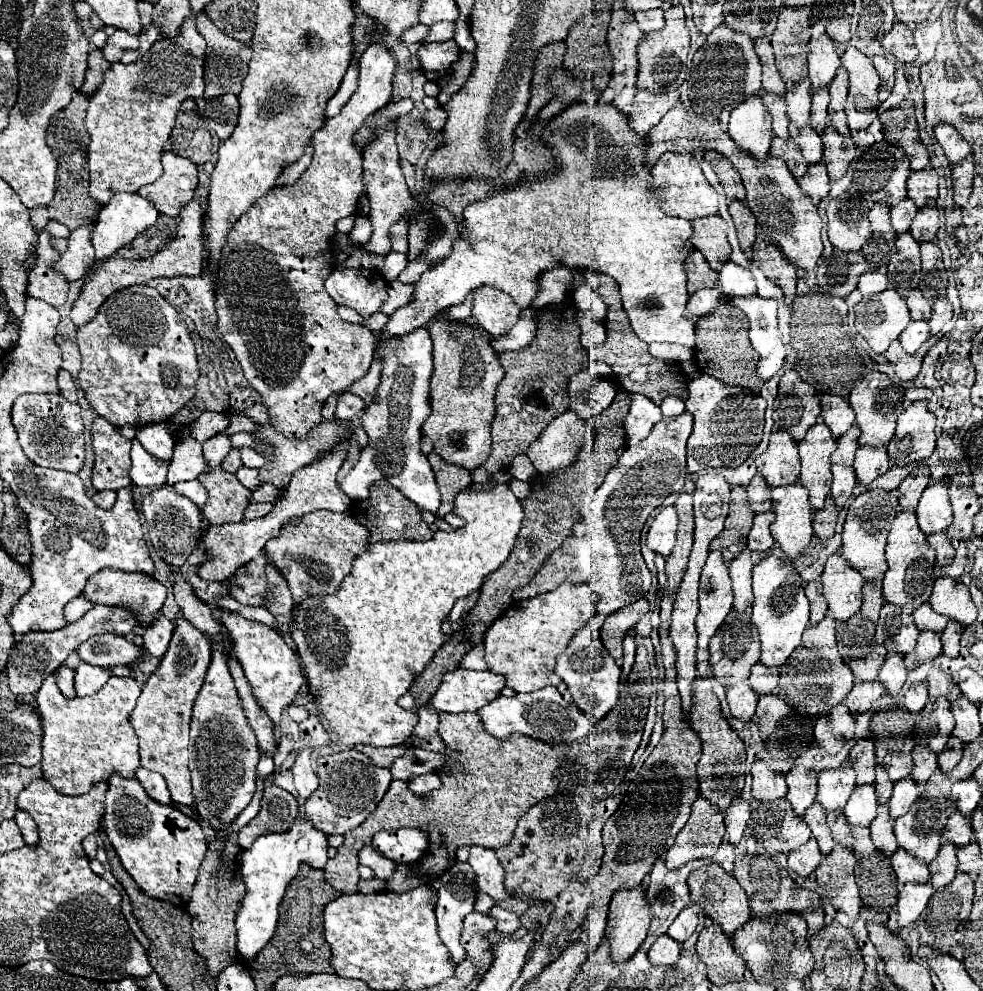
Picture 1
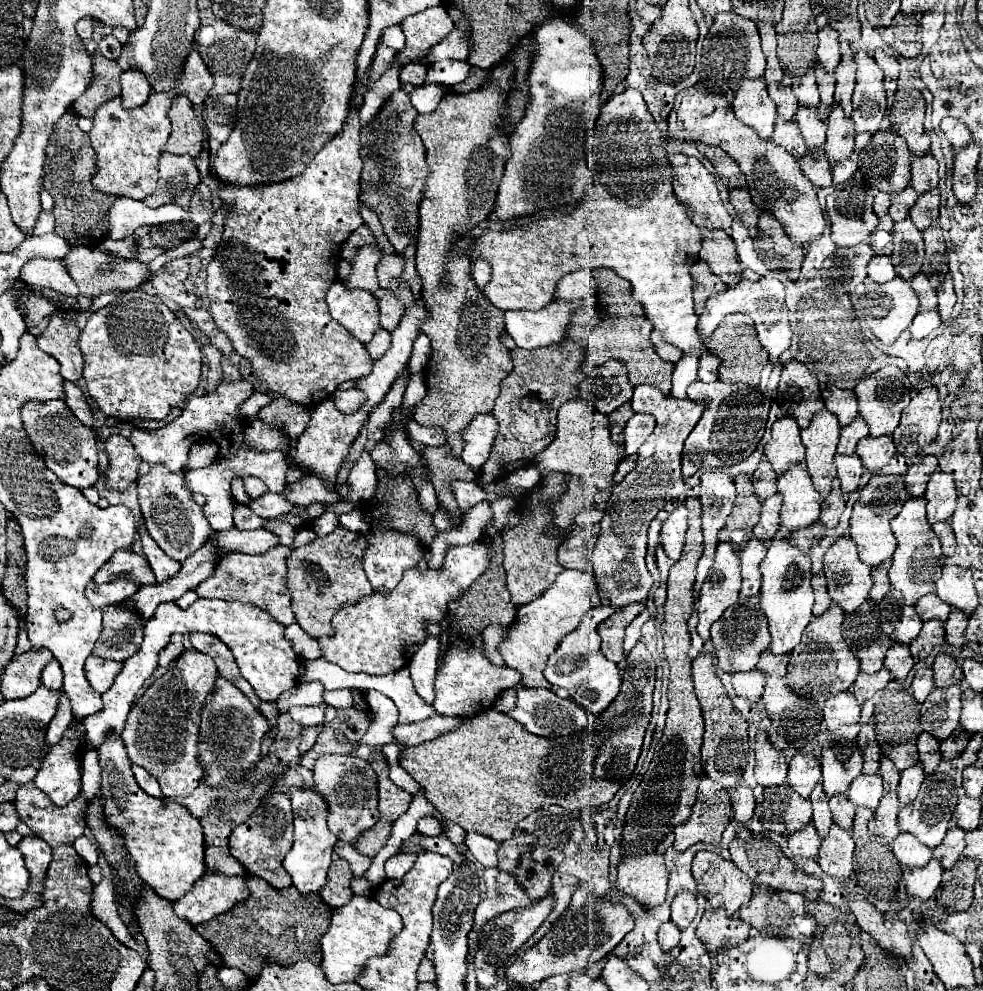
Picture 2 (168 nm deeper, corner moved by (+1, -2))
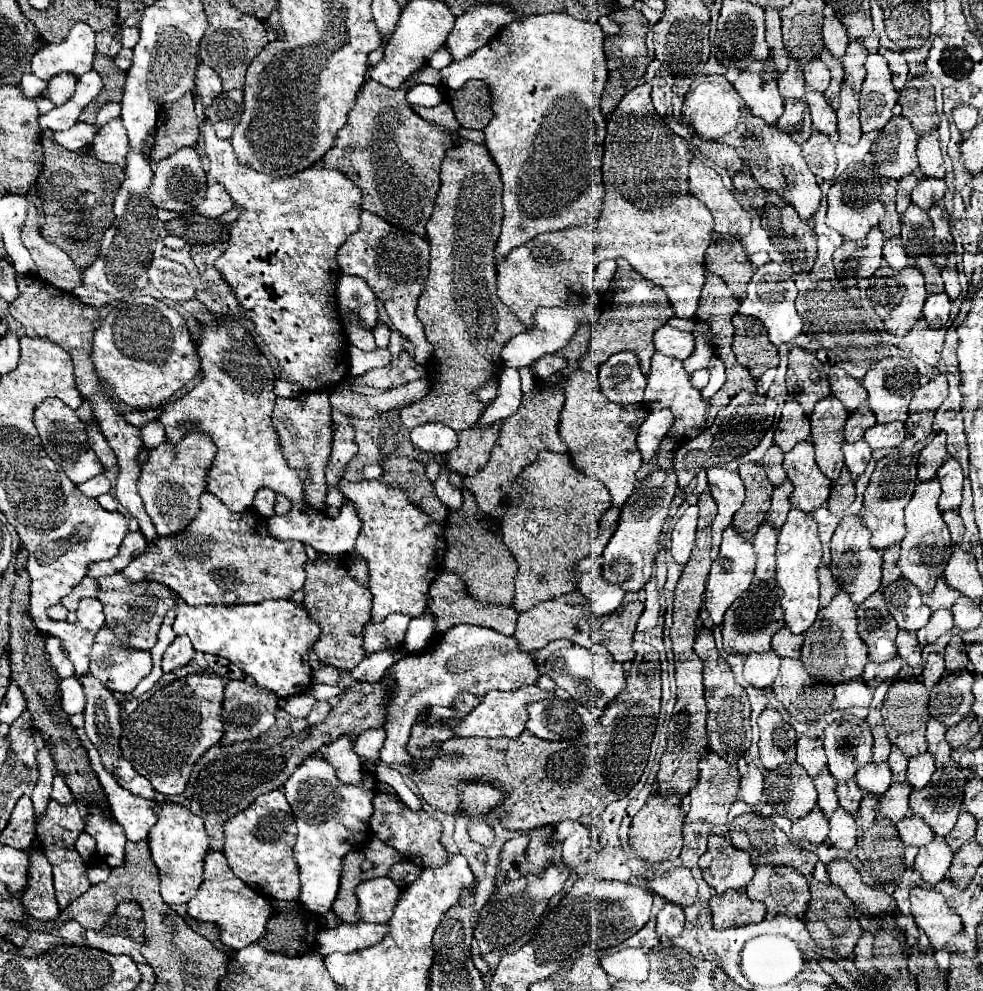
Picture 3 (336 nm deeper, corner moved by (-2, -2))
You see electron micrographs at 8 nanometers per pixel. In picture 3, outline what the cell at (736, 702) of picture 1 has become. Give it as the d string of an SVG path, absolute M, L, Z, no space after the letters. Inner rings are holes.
M769 650L763 656L747 656L745 670L743 670L745 682L755 688L771 686L779 672L779 662L781 662L781 658L773 650Z

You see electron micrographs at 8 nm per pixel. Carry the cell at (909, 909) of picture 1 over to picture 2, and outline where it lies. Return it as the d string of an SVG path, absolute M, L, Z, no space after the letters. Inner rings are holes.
M934 858L924 868L906 868L904 882L906 882L908 894L920 900L932 898L940 886L942 874L944 874L944 868Z

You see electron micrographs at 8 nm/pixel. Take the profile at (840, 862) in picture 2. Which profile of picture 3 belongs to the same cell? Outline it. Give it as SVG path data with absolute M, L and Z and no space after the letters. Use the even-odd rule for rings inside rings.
M837 808L835 814L829 820L829 844L837 850L847 850L851 852L855 848L855 818L847 814L843 808Z

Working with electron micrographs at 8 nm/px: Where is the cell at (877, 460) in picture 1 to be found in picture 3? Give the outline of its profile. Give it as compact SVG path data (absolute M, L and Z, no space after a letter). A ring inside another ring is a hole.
M903 422L877 424L865 432L863 440L871 446L873 452L881 448L889 448L889 446L899 446L905 440L905 426Z

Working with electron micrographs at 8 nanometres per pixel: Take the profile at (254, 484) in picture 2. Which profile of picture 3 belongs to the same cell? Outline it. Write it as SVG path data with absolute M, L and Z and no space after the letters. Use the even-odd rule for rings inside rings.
M261 488L261 490L255 494L253 506L255 506L255 510L257 510L261 516L269 518L269 516L273 516L273 502L275 502L275 492L269 490L269 488Z

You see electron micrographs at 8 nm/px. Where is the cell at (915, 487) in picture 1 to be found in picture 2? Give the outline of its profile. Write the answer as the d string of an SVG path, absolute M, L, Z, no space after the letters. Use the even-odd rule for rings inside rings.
M924 456L918 464L910 466L904 482L906 482L906 490L910 496L922 496L926 490L926 484L930 480L930 476L936 472L938 468L938 458L936 456Z

